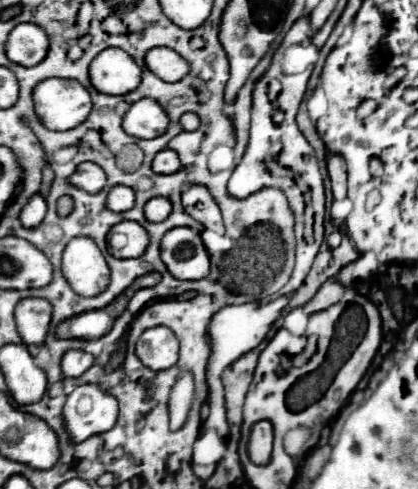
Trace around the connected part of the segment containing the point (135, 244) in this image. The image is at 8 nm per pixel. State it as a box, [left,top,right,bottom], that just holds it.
[111,220,149,258]

